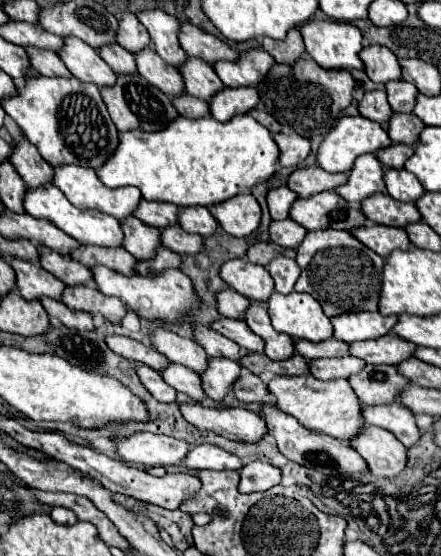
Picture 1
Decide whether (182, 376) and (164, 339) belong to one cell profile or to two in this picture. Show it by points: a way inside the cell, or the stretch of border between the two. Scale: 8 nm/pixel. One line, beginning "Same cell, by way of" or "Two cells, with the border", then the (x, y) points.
Two cells, with the border (171, 362), (180, 365), (185, 365), (186, 367), (189, 367), (192, 371), (195, 371), (199, 374)

